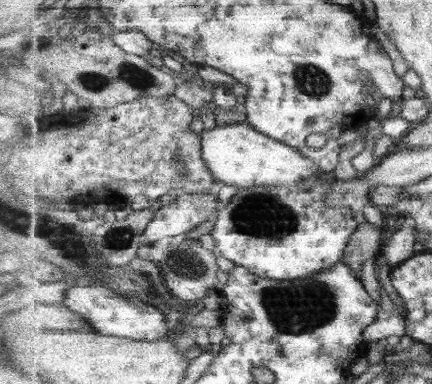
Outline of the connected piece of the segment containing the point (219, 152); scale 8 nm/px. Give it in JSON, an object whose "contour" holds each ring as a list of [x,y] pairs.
{"contour":[[[250,123],[216,125],[209,131],[202,131],[201,143],[206,164],[215,174],[218,184],[228,184],[238,189],[256,187],[280,187],[298,185],[310,176],[320,176],[323,168],[318,166],[302,151],[285,142],[270,138],[256,130]]]}

